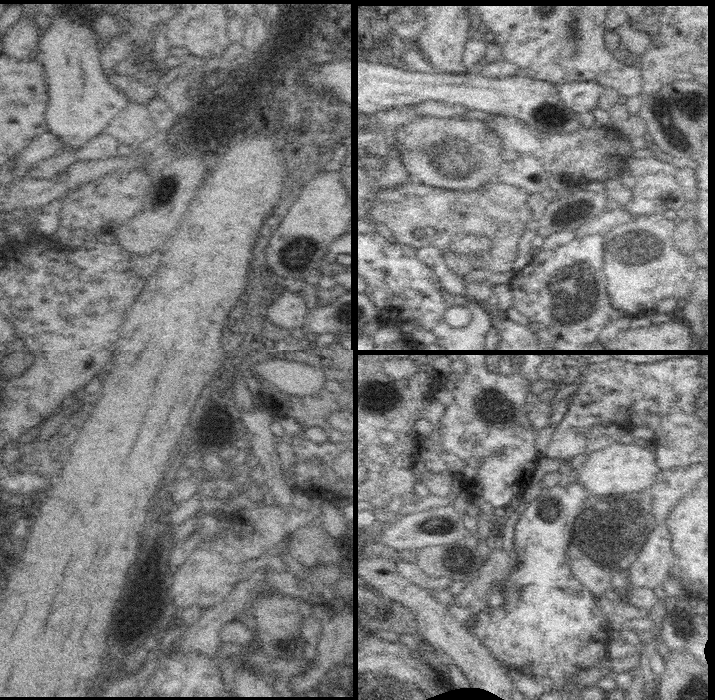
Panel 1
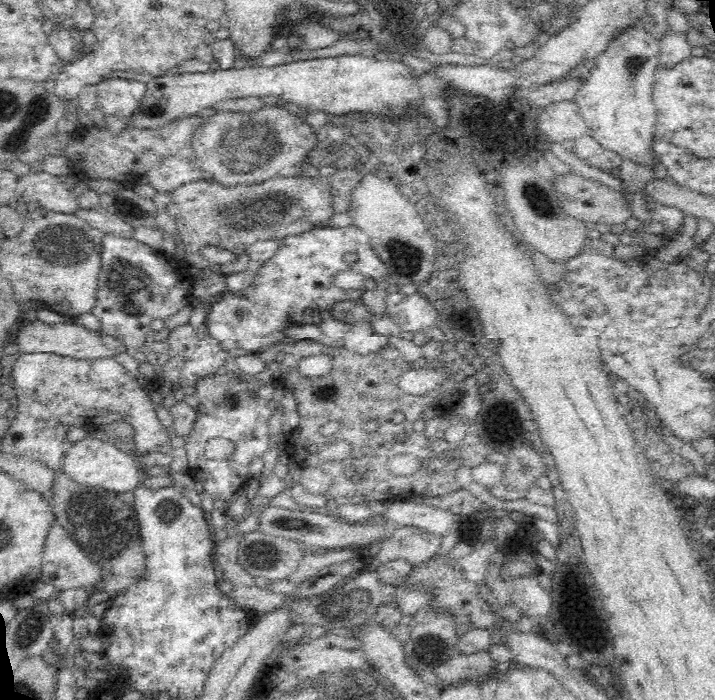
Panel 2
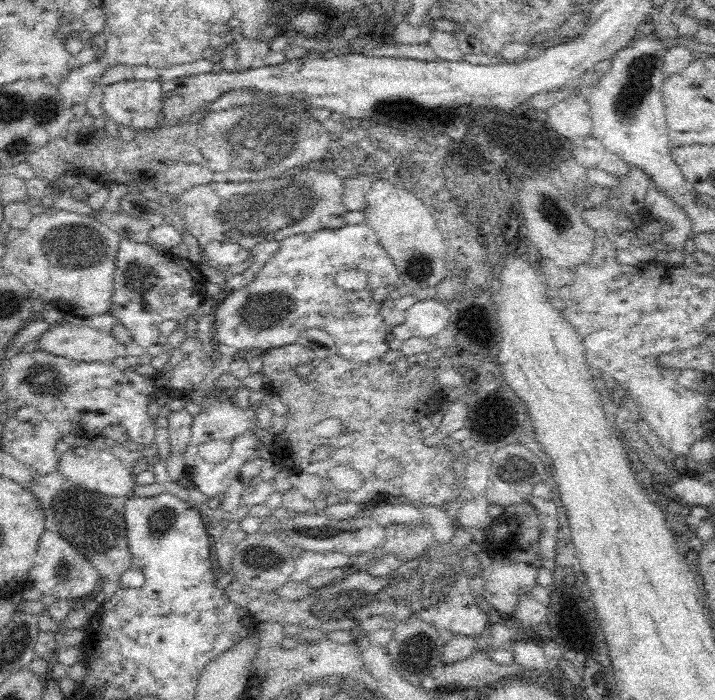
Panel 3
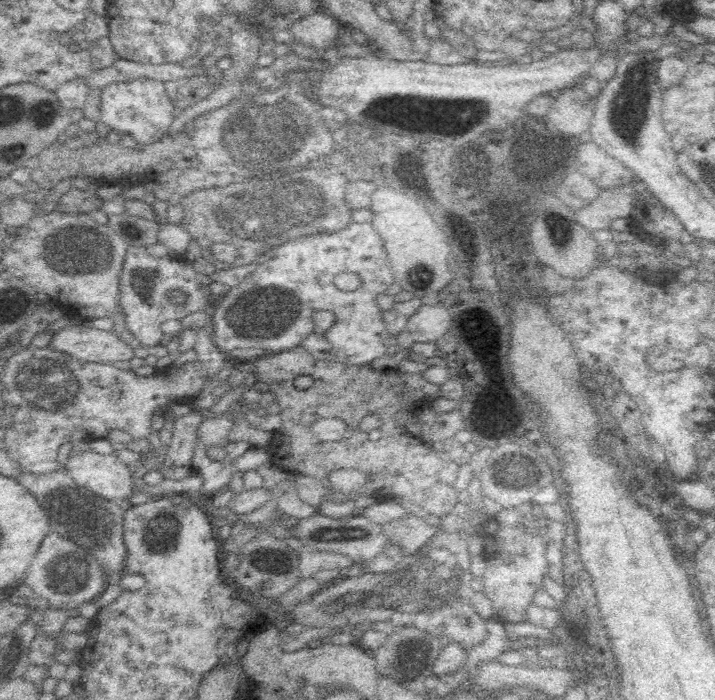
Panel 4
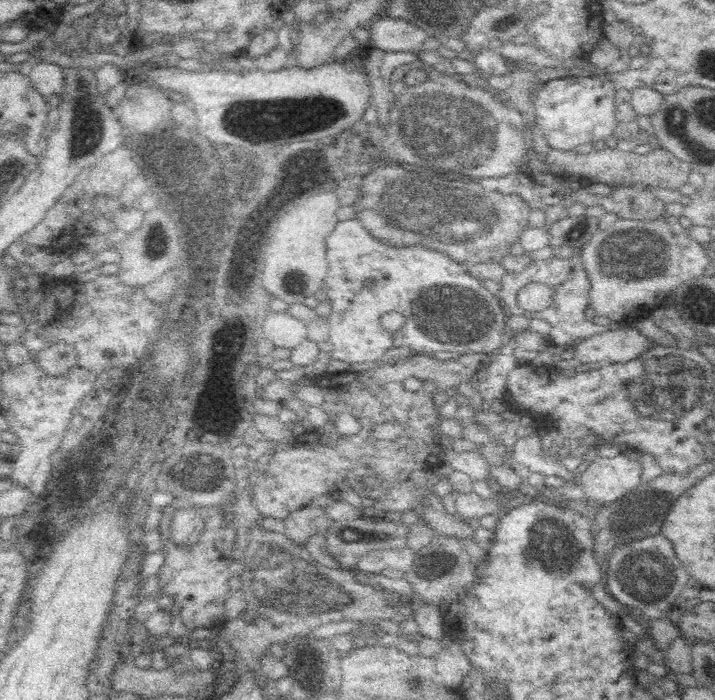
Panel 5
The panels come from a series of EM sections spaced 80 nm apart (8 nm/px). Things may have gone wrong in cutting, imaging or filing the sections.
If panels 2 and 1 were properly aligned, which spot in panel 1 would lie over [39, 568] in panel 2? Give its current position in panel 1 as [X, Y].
[676, 574]

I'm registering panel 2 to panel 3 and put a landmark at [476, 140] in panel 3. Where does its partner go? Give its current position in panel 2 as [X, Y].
[467, 141]

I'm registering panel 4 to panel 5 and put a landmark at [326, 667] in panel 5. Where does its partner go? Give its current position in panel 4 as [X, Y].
[388, 667]

